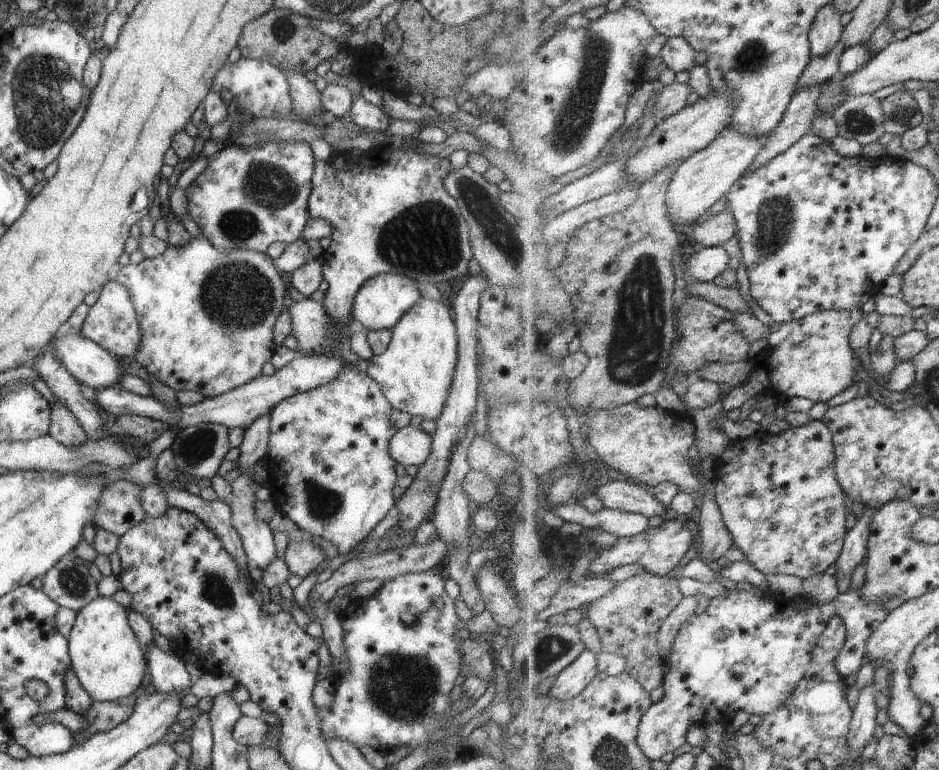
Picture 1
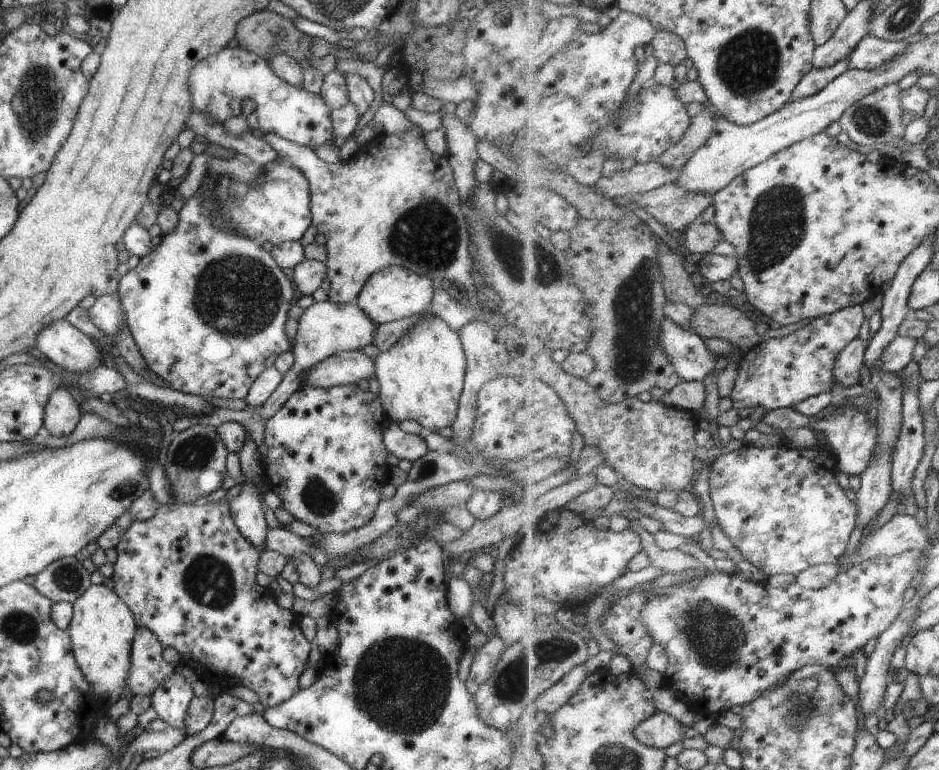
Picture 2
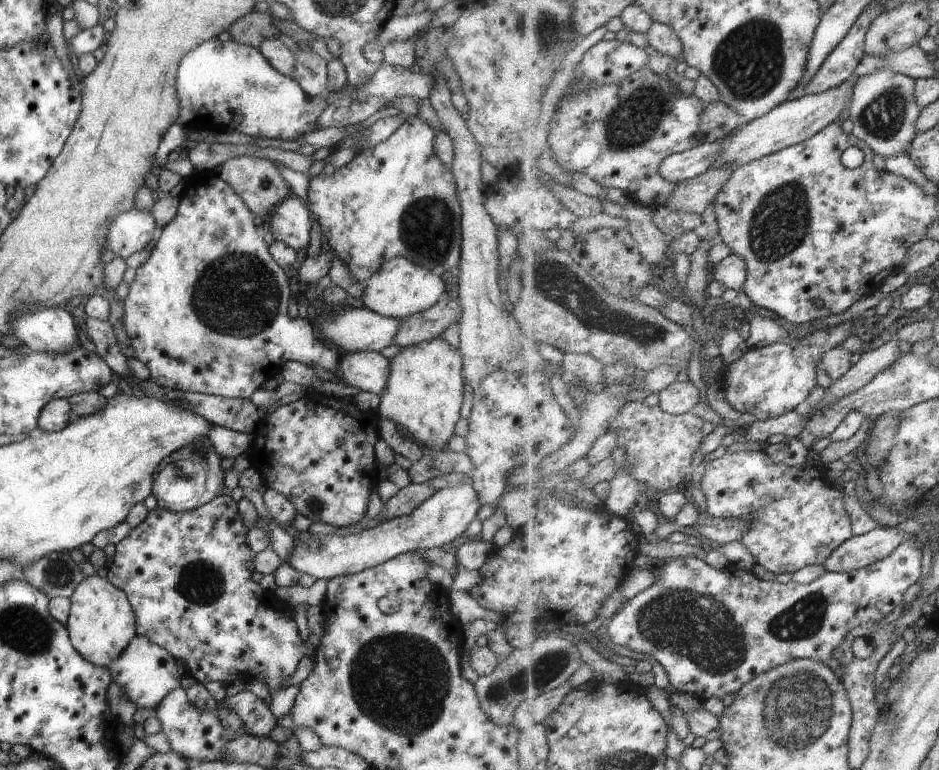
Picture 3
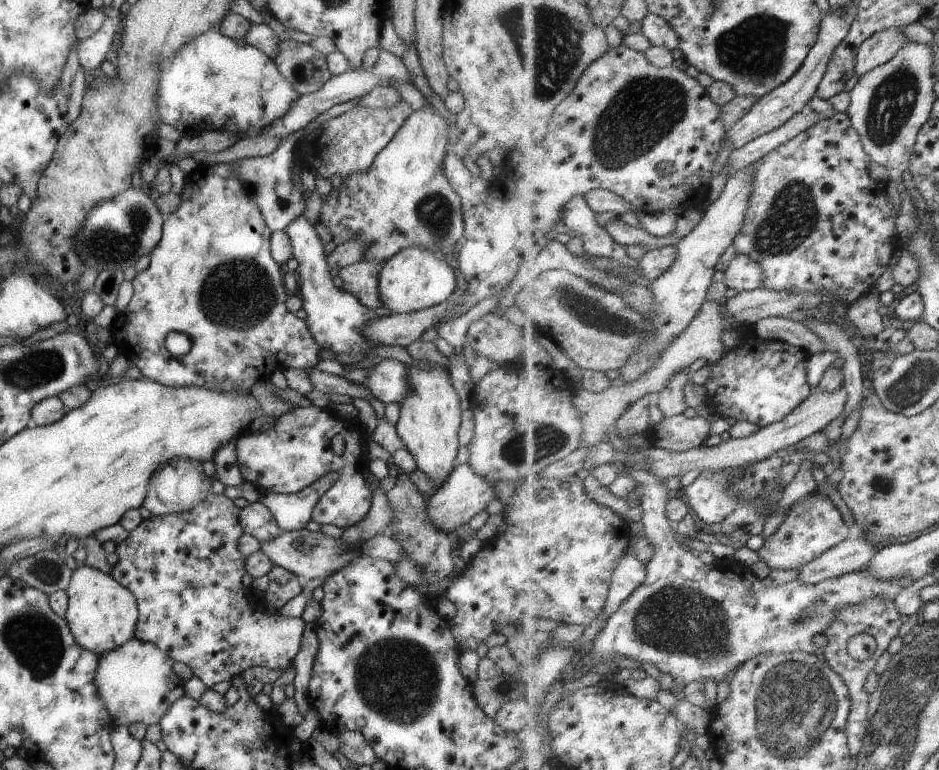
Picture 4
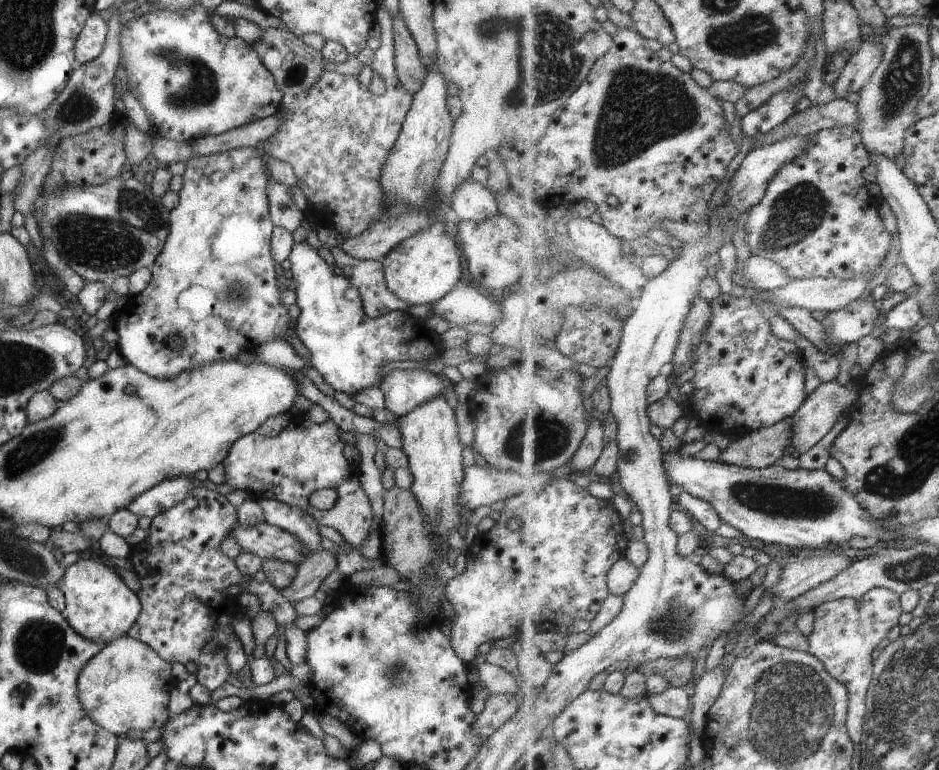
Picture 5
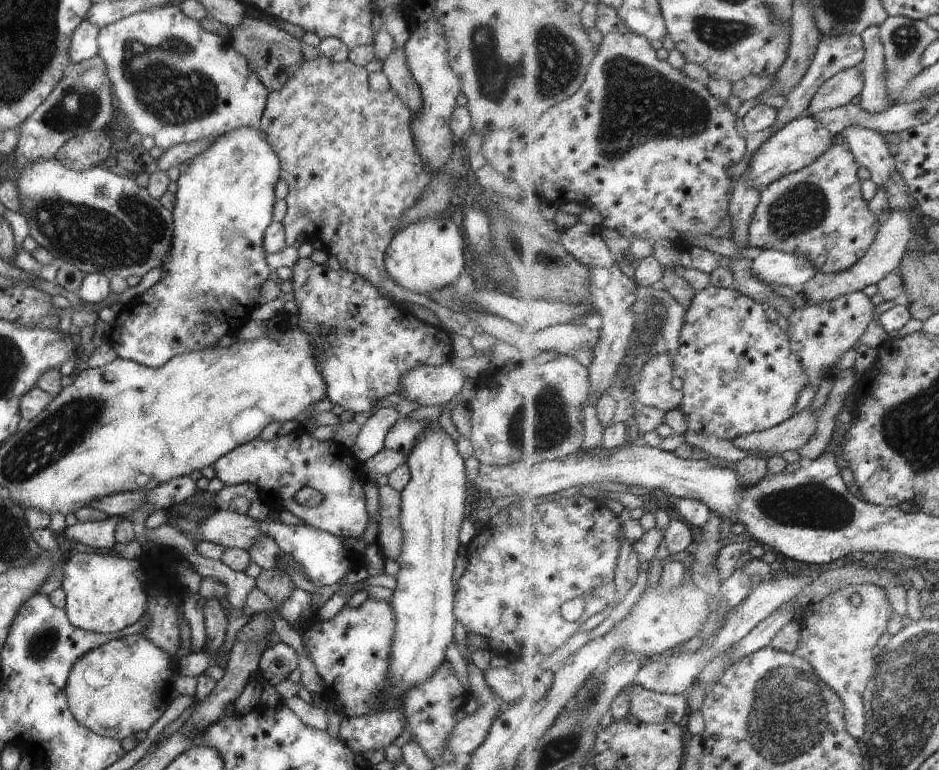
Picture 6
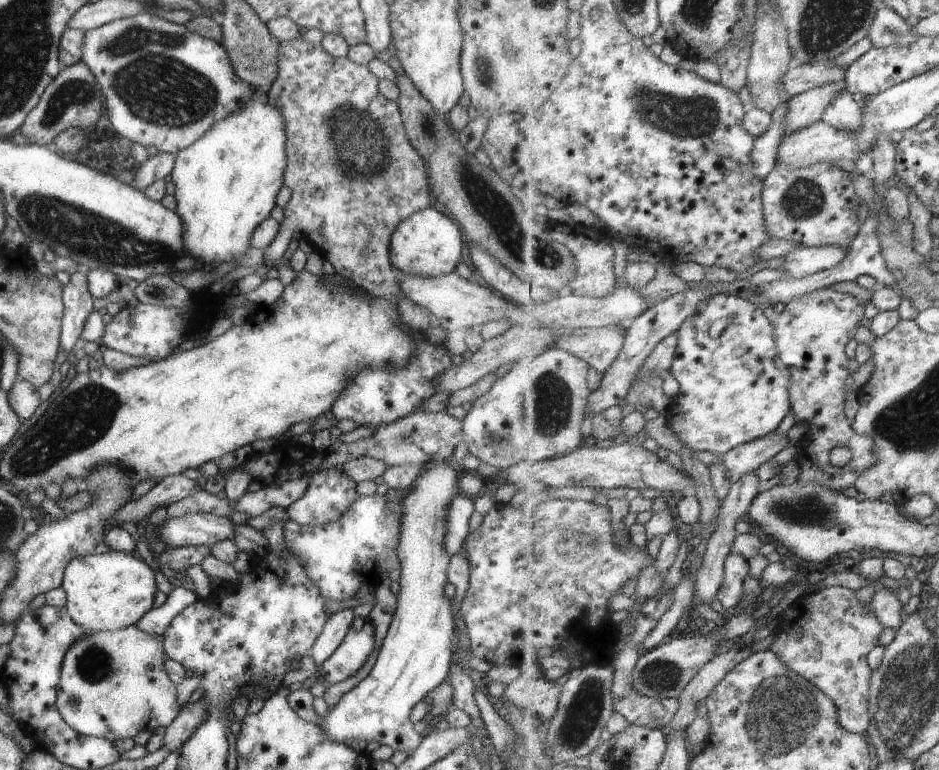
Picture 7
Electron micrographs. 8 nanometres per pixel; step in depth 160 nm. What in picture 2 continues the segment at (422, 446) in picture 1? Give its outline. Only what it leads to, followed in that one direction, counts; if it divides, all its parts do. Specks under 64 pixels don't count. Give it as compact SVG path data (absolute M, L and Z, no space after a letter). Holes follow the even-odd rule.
M390 421L381 434L381 441L385 448L401 460L413 462L428 451L422 435L404 432L399 429L398 423Z

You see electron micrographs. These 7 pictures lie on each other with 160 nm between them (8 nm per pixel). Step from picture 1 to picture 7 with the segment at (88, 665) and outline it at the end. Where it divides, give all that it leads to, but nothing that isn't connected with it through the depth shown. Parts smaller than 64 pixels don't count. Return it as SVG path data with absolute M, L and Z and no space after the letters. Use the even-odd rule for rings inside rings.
M107 551L91 553L72 558L64 568L60 587L65 591L67 609L71 620L88 631L116 631L120 628L135 625L135 622L153 606L155 582L153 571L137 557L124 554L124 551Z

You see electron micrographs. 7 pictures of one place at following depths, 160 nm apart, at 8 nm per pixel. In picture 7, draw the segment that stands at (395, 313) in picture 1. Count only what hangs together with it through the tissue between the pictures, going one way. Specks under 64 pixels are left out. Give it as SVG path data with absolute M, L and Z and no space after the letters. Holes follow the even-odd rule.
M427 206L397 224L389 241L388 255L393 268L407 275L444 275L453 271L461 260L461 234L448 215Z

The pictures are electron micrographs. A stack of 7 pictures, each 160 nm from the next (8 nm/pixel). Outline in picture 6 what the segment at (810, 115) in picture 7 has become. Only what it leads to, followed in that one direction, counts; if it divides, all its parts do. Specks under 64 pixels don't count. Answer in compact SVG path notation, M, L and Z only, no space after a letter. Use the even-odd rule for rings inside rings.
M858 66L842 70L821 85L810 102L809 114L845 106L862 93L863 87L864 74Z

